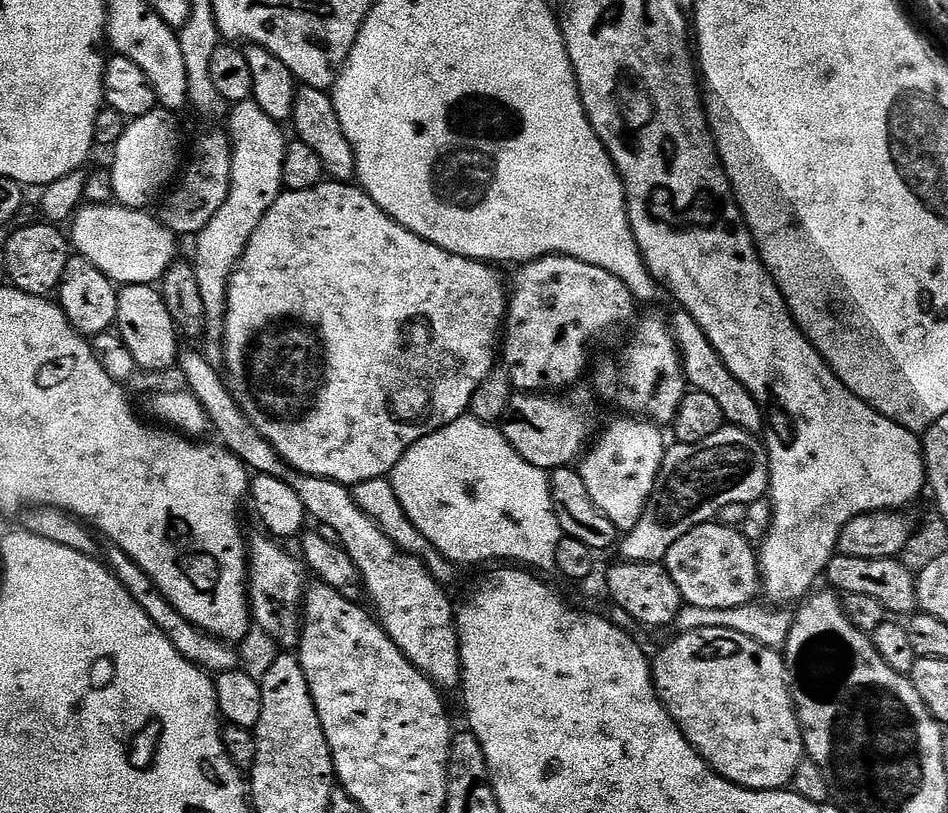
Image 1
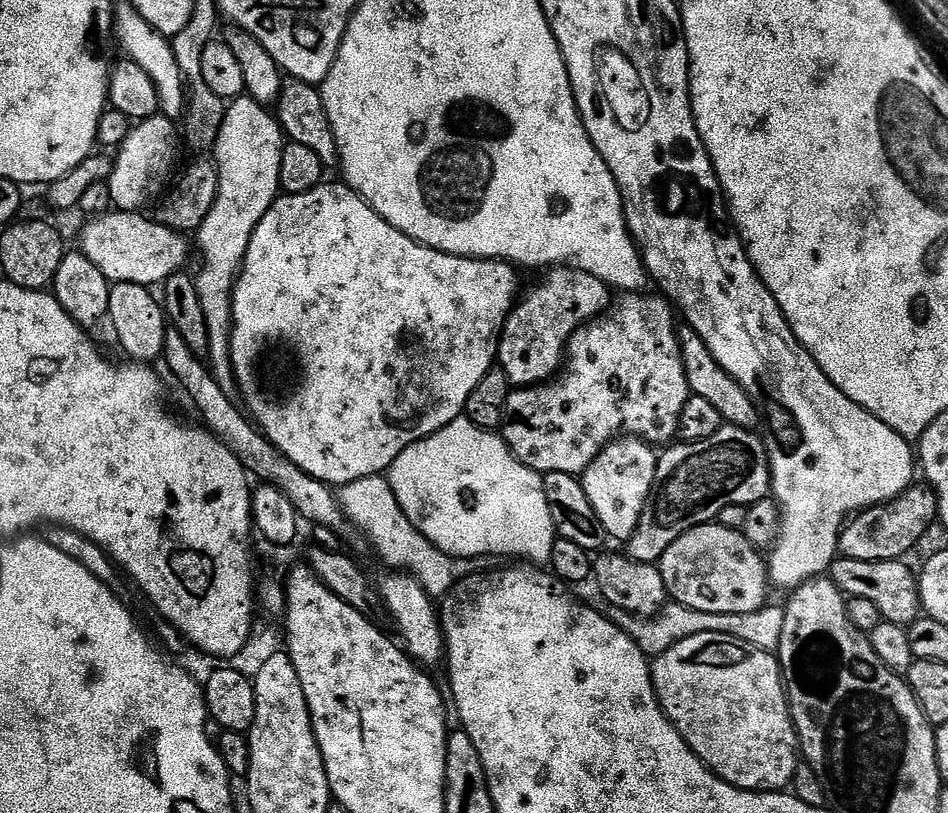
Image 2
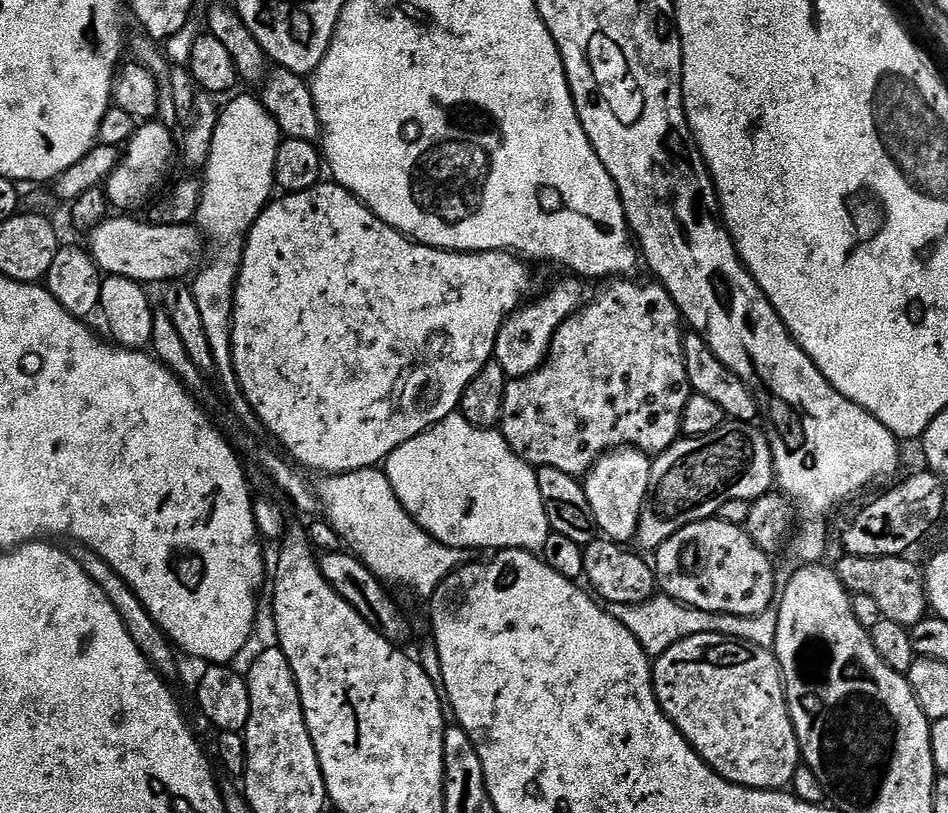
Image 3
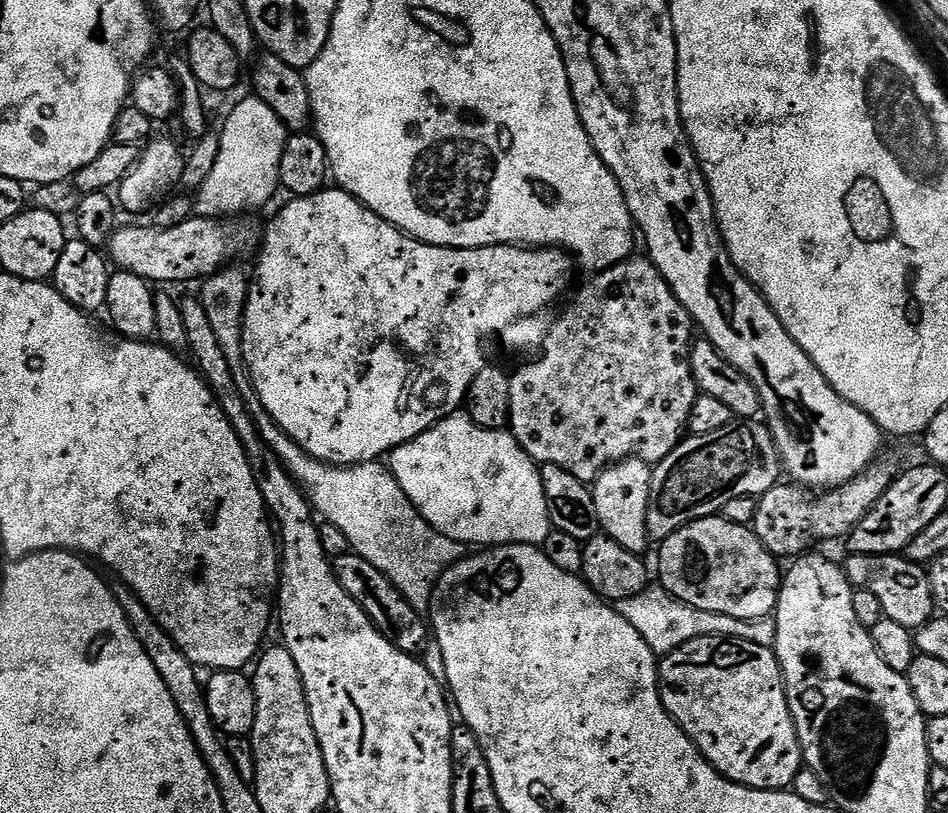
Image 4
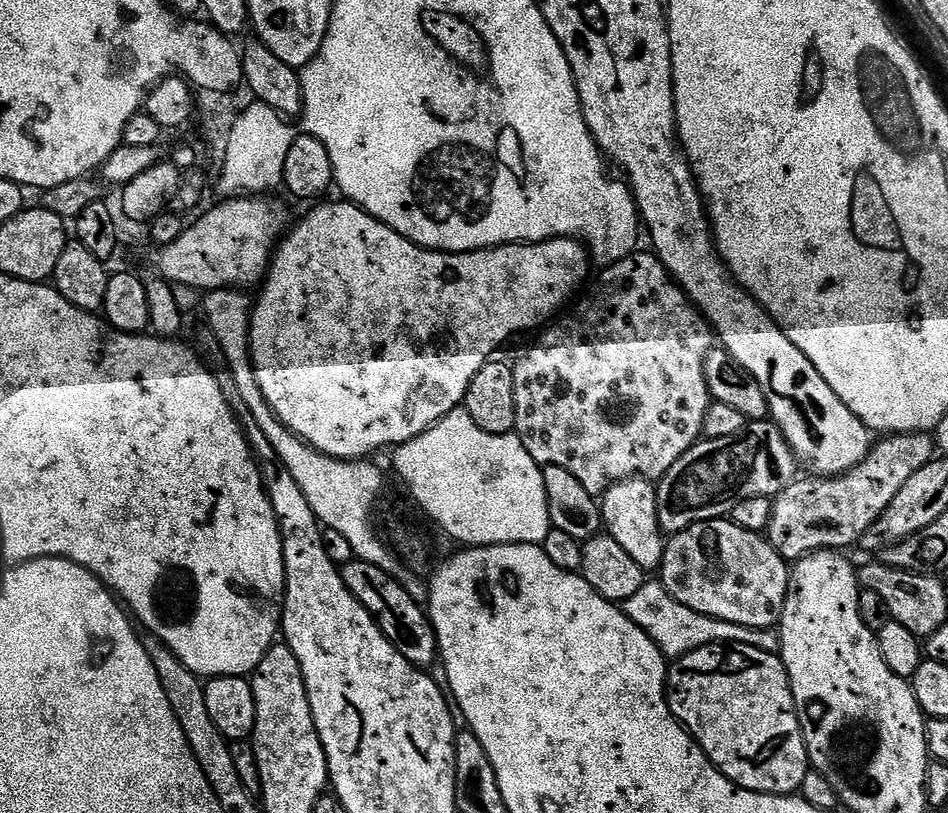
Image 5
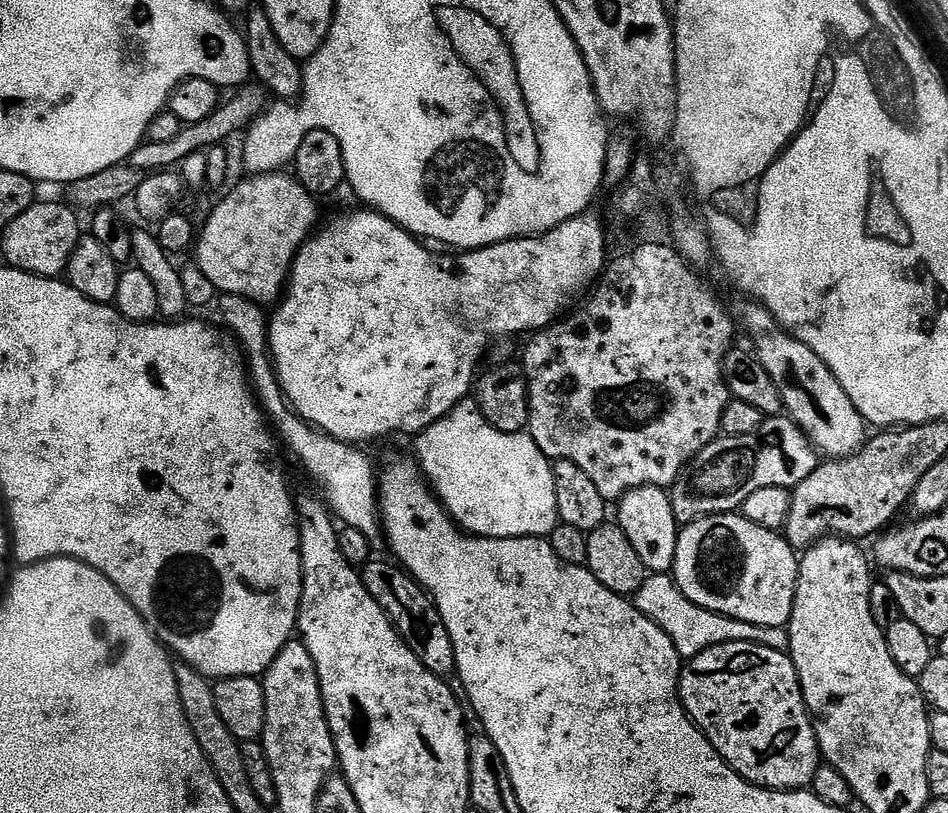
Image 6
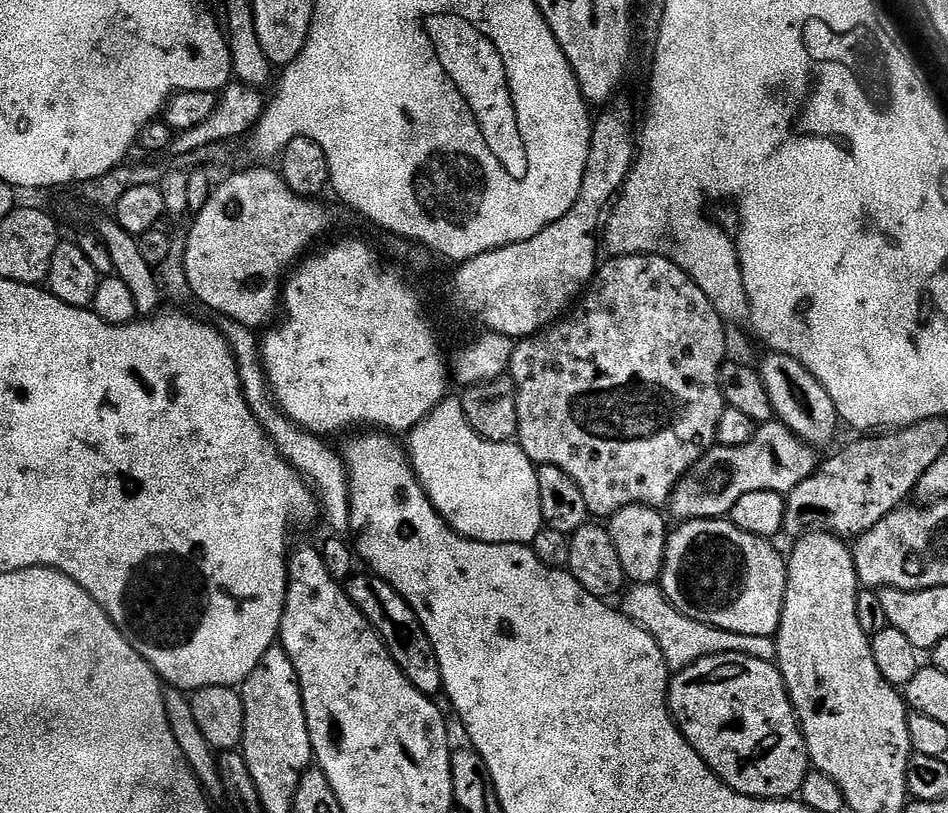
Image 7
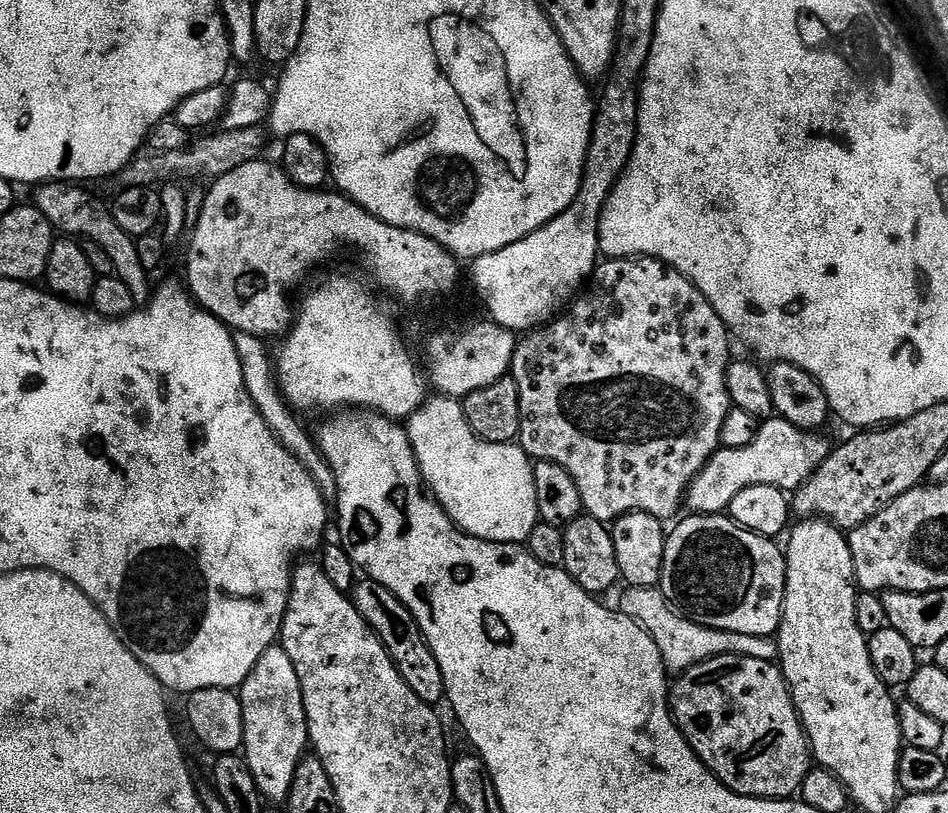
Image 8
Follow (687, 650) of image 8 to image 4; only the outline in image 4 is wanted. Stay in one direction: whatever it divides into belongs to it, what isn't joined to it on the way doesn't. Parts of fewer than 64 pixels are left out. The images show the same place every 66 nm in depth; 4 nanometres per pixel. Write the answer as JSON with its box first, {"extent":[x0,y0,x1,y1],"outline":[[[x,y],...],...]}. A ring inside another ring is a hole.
{"extent":[614,586,776,658],"outline":[[[649,586],[634,598],[615,601],[614,607],[622,614],[622,618],[626,618],[626,622],[630,622],[630,626],[634,626],[634,630],[638,630],[638,634],[642,634],[642,638],[646,638],[652,652],[660,658],[678,650],[694,638],[707,636],[731,636],[734,640],[754,642],[767,648],[772,648],[776,643],[775,619],[739,620],[726,614],[714,614],[710,610],[698,610],[671,596],[663,586]]]}

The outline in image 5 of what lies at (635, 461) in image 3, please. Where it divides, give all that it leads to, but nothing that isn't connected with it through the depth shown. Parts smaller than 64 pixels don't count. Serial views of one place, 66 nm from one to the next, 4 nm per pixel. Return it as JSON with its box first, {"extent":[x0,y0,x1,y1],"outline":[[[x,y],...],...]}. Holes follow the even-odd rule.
{"extent":[602,478,666,570],"outline":[[[633,478],[630,480],[619,480],[617,484],[612,485],[602,497],[602,524],[606,529],[607,535],[614,538],[614,542],[618,542],[618,546],[622,546],[622,550],[626,550],[626,554],[630,554],[630,558],[634,558],[634,562],[638,562],[638,566],[645,570],[659,569],[660,564],[664,561],[664,546],[666,543],[665,533],[660,526],[660,519],[658,518],[658,510],[656,509],[656,484],[648,478]]]}

